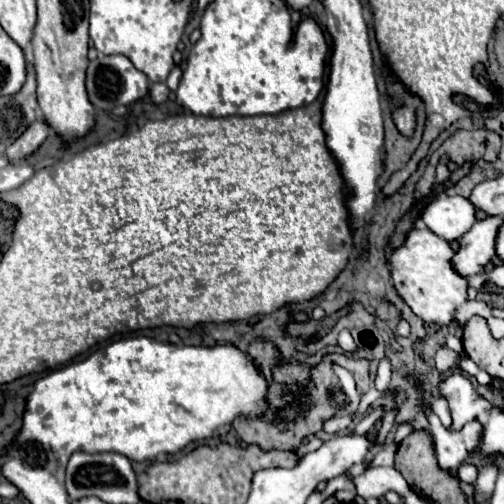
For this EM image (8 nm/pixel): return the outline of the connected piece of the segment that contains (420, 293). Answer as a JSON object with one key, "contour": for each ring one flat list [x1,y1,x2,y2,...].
{"contour":[[412,228,406,236,406,242,400,248,396,248,390,256,390,274,398,296,424,322,448,326,450,320,456,316,456,324,464,326,474,314,488,318,492,310,486,302,466,300,468,280,452,270,450,258,452,258,452,248,444,238,436,236,428,228]]}

